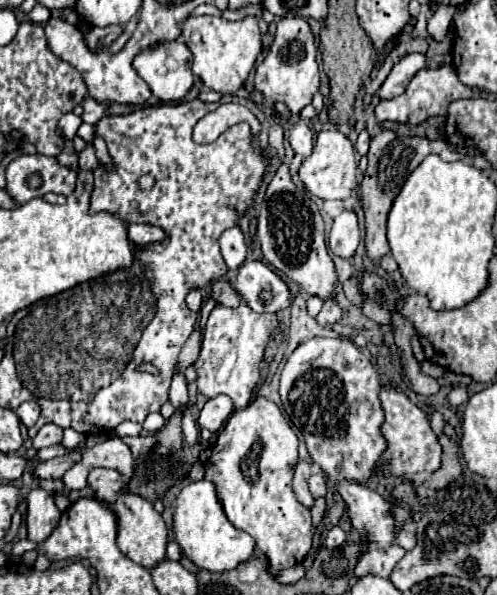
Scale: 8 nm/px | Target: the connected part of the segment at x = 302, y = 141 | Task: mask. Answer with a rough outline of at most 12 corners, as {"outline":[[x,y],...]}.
{"outline":[[305,123],[291,129],[289,143],[295,153],[309,157],[313,131]]}

